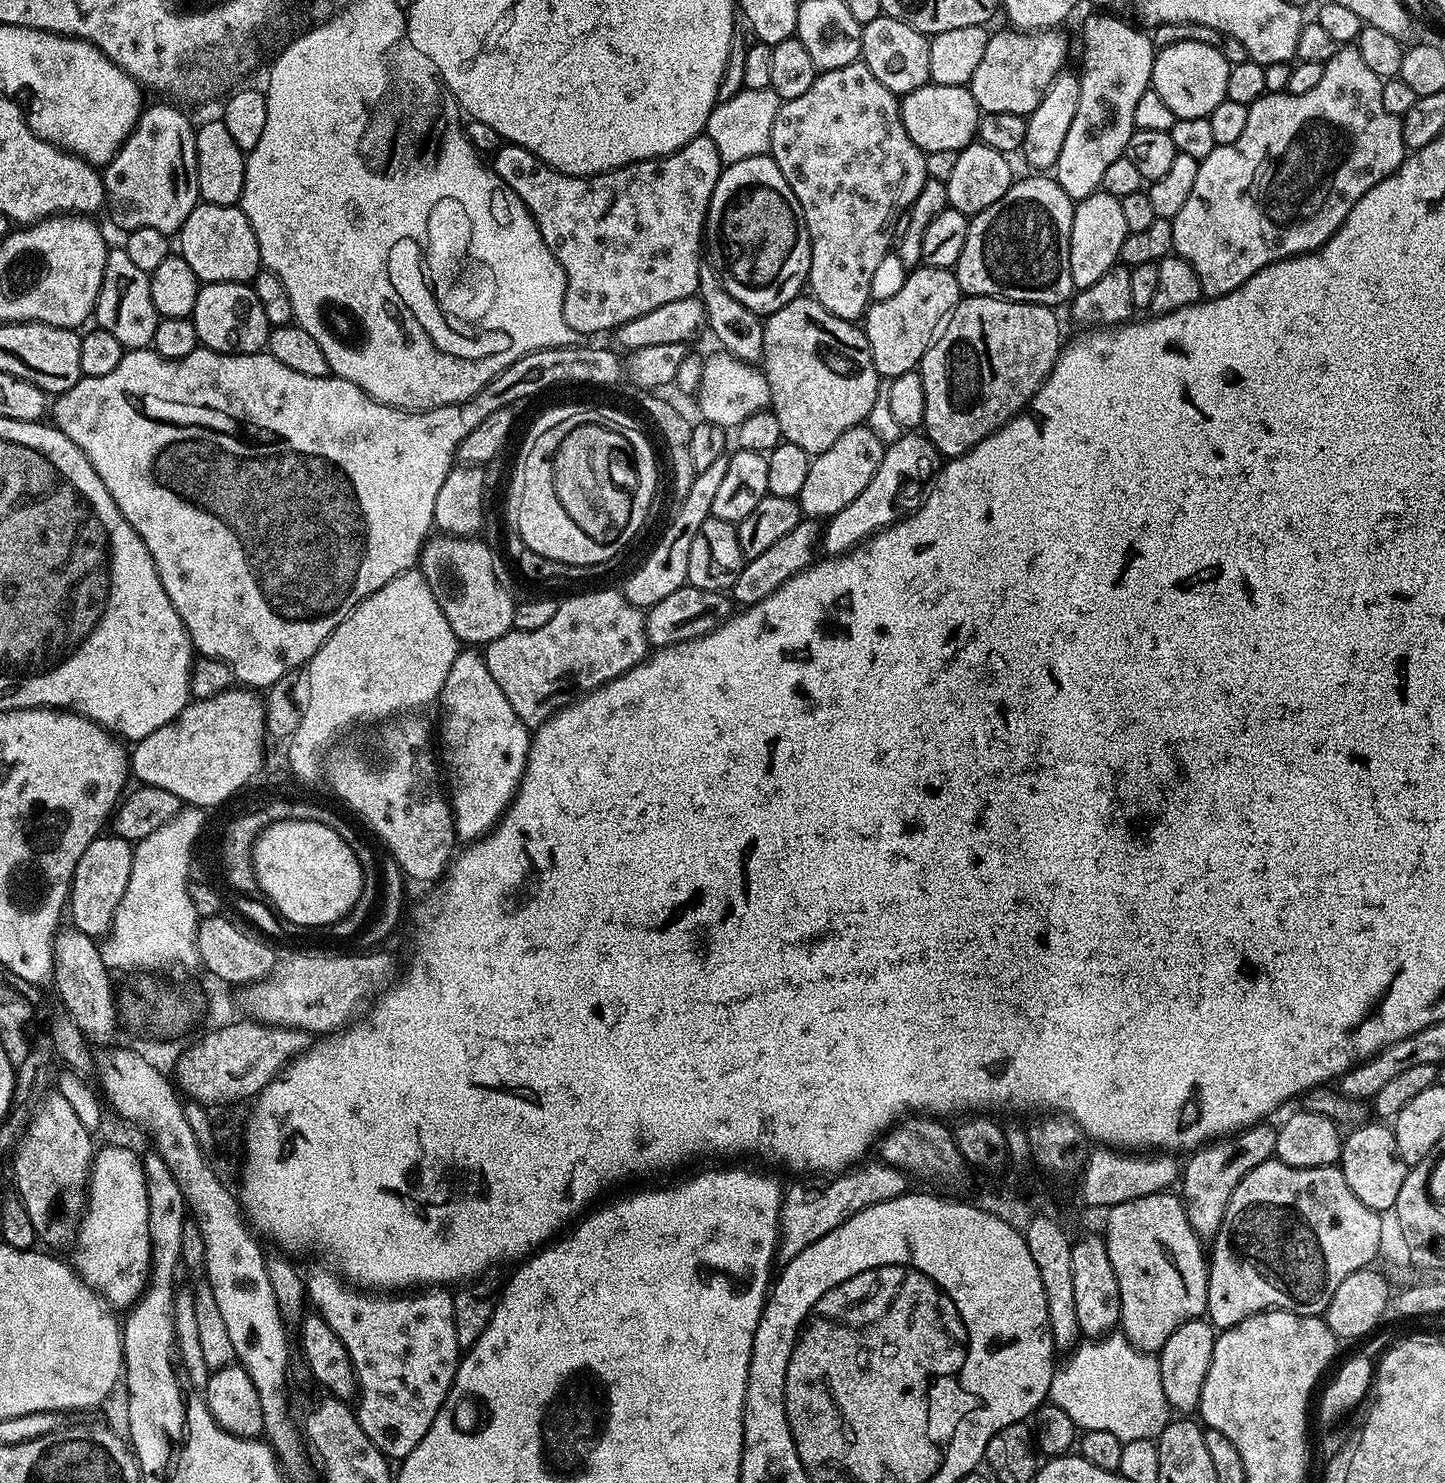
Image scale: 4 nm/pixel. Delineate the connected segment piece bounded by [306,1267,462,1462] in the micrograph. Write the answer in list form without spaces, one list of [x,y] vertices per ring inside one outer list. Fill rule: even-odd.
[[[329,1268],[307,1273],[307,1299],[316,1303],[315,1311],[342,1338],[354,1362],[358,1389],[354,1411],[366,1438],[389,1461],[399,1462],[426,1438],[460,1365],[453,1293],[428,1286],[411,1294],[377,1294],[350,1286],[339,1271]]]

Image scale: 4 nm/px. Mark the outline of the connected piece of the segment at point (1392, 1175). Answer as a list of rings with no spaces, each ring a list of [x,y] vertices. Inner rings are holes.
[[[1365,1122],[1353,1127],[1343,1137],[1338,1167],[1340,1173],[1346,1178],[1346,1186],[1354,1190],[1354,1198],[1358,1198],[1362,1206],[1381,1214],[1387,1214],[1396,1207],[1398,1193],[1402,1187],[1402,1178],[1406,1178],[1409,1165],[1404,1164],[1398,1154],[1398,1146],[1391,1127],[1384,1122],[1375,1123]]]

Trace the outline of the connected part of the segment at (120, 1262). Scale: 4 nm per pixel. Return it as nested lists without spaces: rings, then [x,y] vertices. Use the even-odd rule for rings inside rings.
[[[104,1148],[95,1153],[92,1162],[92,1175],[88,1178],[88,1206],[84,1214],[84,1221],[80,1223],[80,1230],[76,1234],[76,1243],[74,1245],[74,1253],[76,1252],[76,1260],[74,1259],[74,1267],[84,1281],[89,1284],[93,1290],[99,1292],[113,1309],[127,1310],[140,1299],[140,1295],[144,1293],[144,1289],[150,1283],[150,1273],[152,1270],[152,1242],[150,1240],[150,1226],[148,1225],[148,1195],[146,1194],[146,1178],[144,1177],[144,1165],[139,1155],[135,1156],[128,1148]]]

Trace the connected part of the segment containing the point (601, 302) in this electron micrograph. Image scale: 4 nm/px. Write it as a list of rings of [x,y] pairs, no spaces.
[[[707,134],[694,137],[690,142],[686,142],[686,146],[682,146],[669,156],[660,156],[657,160],[634,162],[609,172],[599,172],[596,176],[568,176],[564,172],[559,172],[551,164],[545,164],[534,154],[530,154],[530,150],[510,143],[505,143],[494,153],[490,160],[490,167],[495,176],[502,178],[502,182],[506,186],[510,186],[510,190],[514,190],[514,194],[518,194],[518,198],[522,198],[526,210],[532,215],[542,234],[542,242],[546,242],[550,254],[554,254],[557,265],[564,272],[566,290],[564,291],[562,314],[566,318],[566,326],[570,326],[570,330],[578,330],[582,334],[588,334],[588,332],[611,333],[618,326],[630,322],[630,318],[638,318],[638,314],[650,314],[650,310],[658,310],[658,306],[666,306],[666,302],[678,302],[687,296],[697,295],[702,267],[704,221],[708,215],[714,186],[722,171],[722,165],[718,158],[718,146],[714,146],[714,142]]]

